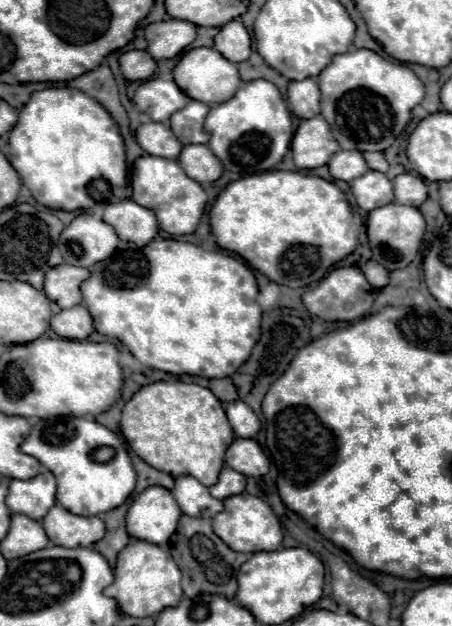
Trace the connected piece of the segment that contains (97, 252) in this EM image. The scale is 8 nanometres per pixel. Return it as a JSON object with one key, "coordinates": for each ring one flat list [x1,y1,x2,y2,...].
{"coordinates":[[78,214,70,226,62,230,58,248,66,264,90,268,114,254,118,242,118,234,112,226,90,214]]}

